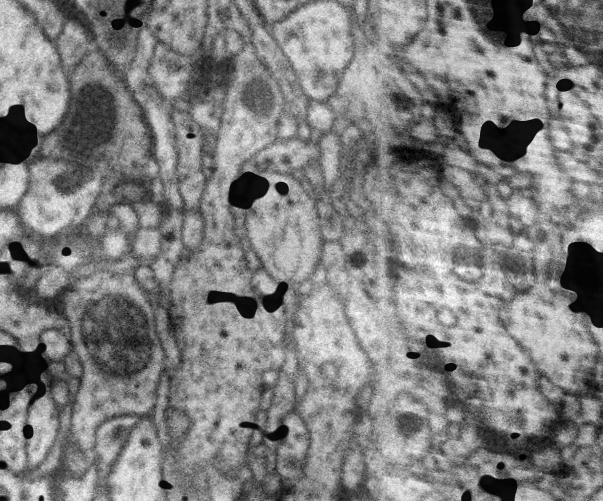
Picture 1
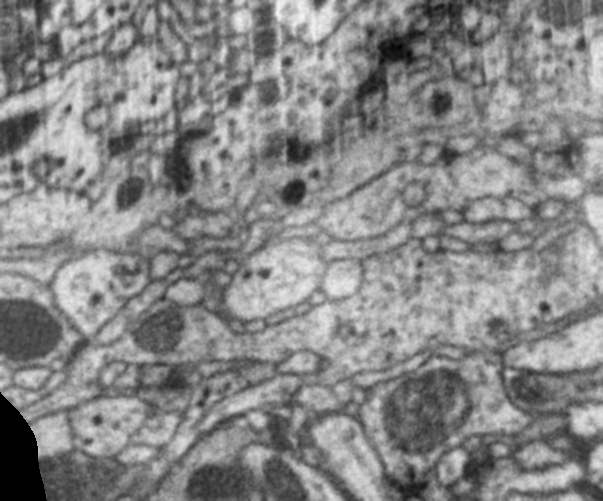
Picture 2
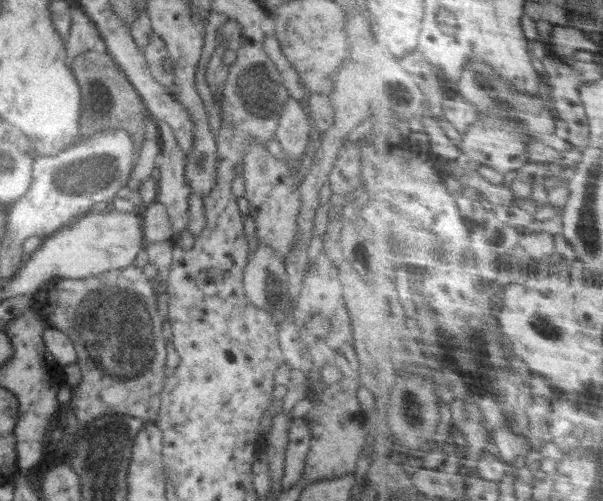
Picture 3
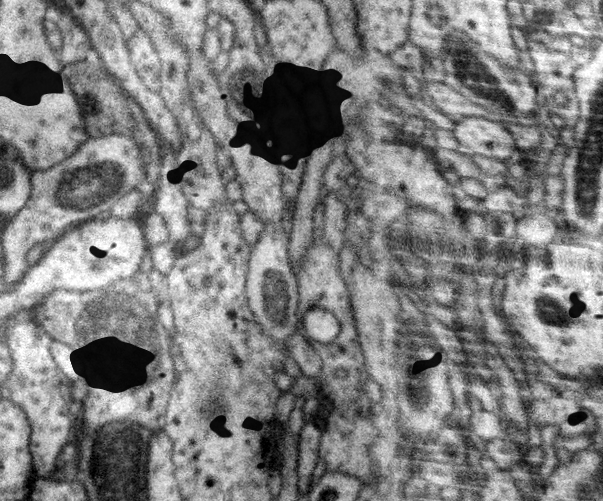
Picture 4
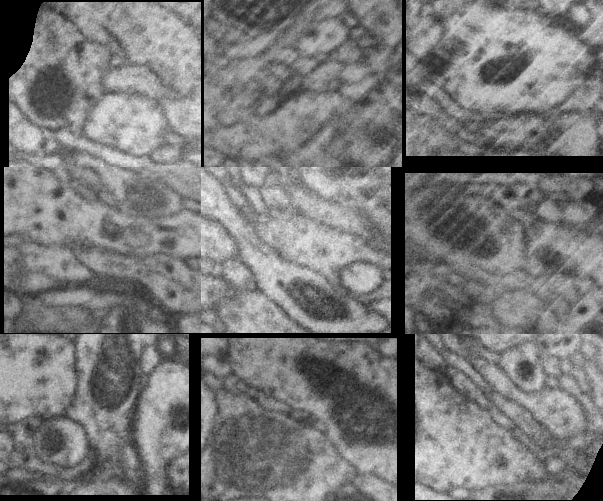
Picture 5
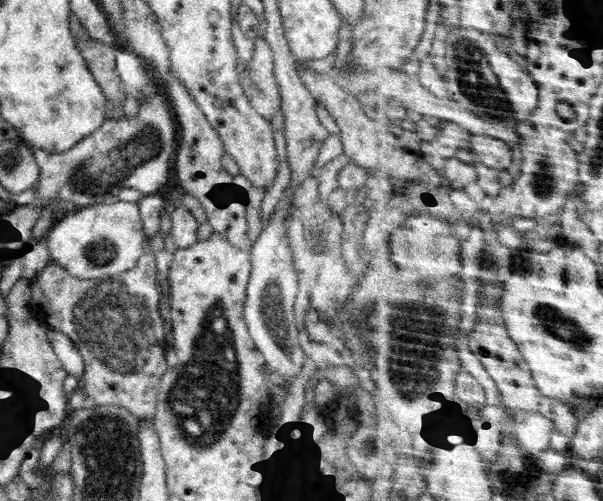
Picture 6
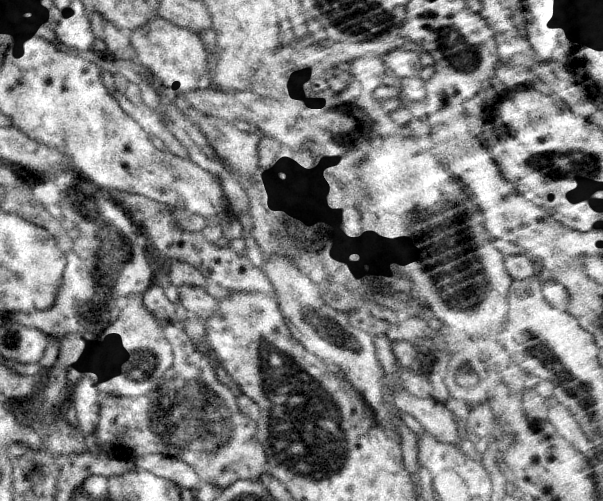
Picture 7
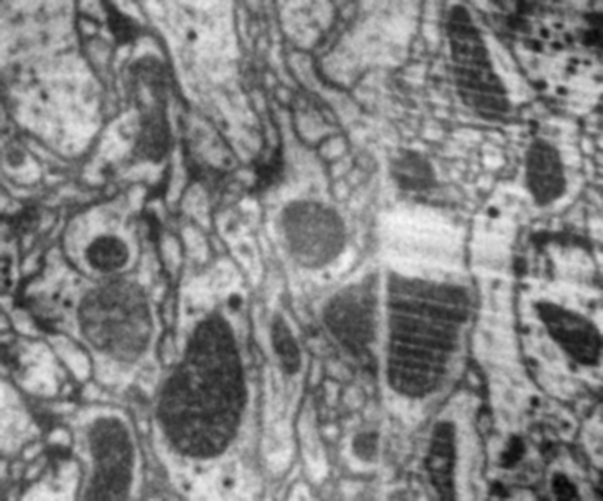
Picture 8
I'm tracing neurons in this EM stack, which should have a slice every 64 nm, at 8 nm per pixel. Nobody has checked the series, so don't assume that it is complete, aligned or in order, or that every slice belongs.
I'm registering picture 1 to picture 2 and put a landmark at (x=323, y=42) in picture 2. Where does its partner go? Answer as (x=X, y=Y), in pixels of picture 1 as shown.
(x=499, y=321)

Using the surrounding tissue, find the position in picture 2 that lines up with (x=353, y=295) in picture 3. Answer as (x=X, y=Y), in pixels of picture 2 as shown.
(x=332, y=190)

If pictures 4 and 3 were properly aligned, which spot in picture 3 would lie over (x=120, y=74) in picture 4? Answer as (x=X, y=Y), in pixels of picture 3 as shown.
(x=130, y=64)

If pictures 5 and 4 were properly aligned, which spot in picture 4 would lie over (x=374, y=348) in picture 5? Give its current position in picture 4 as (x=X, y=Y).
(x=272, y=369)

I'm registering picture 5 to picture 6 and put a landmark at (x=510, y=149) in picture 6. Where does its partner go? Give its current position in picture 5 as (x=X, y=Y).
(x=333, y=20)

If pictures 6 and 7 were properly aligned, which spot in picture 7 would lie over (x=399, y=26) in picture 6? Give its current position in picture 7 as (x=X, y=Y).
(x=254, y=10)

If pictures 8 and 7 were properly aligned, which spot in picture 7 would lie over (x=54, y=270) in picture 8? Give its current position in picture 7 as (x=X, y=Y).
(x=109, y=407)

